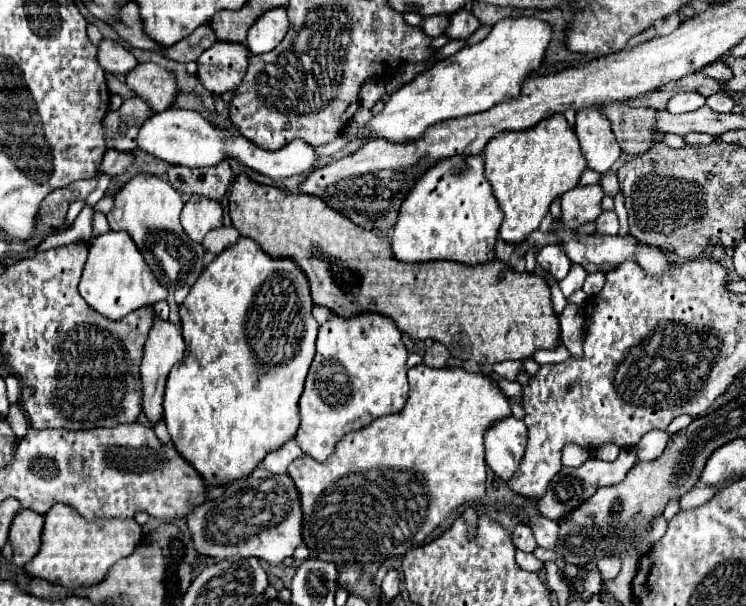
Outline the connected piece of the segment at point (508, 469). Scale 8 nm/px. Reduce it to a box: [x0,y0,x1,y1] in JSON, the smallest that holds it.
[484,418,526,482]

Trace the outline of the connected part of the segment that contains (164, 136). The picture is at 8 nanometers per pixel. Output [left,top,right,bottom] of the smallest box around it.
[138,108,318,180]

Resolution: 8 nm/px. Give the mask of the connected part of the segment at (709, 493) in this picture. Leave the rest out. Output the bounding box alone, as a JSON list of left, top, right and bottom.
[680,488,716,510]

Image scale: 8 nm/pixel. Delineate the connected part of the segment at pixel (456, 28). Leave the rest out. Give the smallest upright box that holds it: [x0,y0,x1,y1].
[446,10,480,38]

